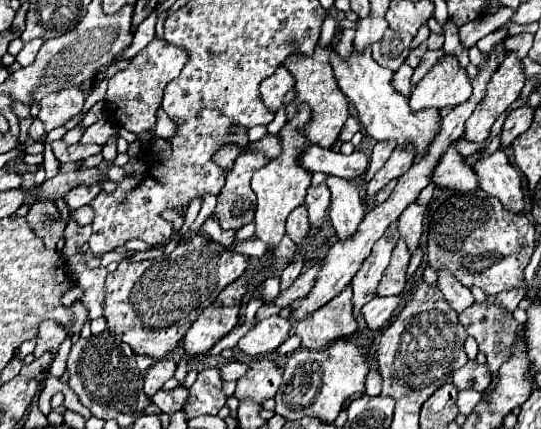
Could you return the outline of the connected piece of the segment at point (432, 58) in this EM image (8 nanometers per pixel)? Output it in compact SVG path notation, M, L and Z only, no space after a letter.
M434 50L434 52L426 52L424 56L422 56L422 60L420 60L420 64L418 64L418 68L414 70L414 74L412 74L412 86L416 86L420 80L422 80L422 76L438 62L438 58L444 54L444 50Z

